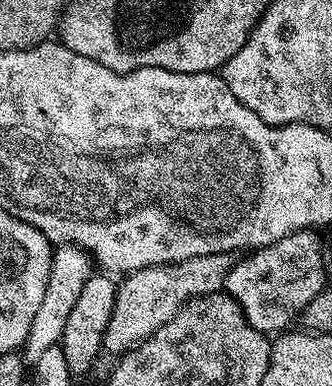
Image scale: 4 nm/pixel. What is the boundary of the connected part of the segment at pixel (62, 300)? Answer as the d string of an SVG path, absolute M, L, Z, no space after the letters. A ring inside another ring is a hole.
M79 246L54 247L45 297L41 300L36 315L33 316L33 324L29 324L29 336L23 341L21 347L28 363L35 363L41 356L41 352L62 343L65 323L69 321L69 312L73 312L74 305L81 297L81 290L85 288L85 282L91 278L92 273L93 259L87 251Z

